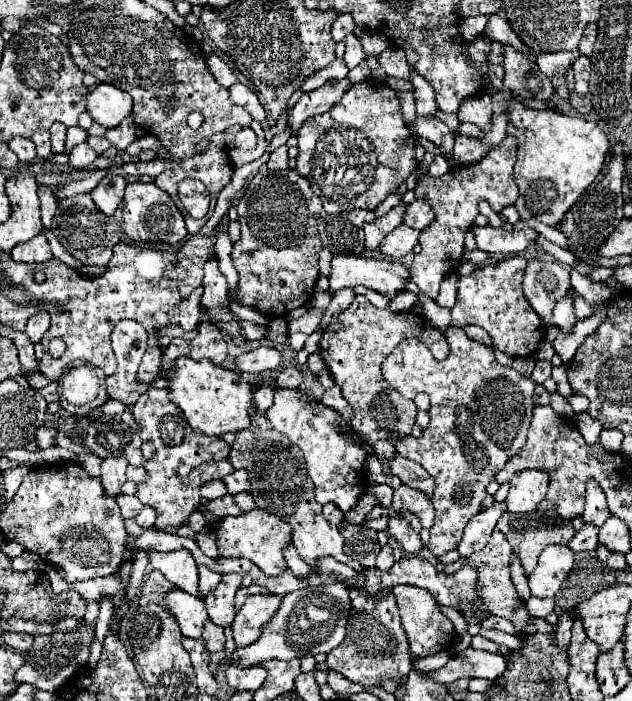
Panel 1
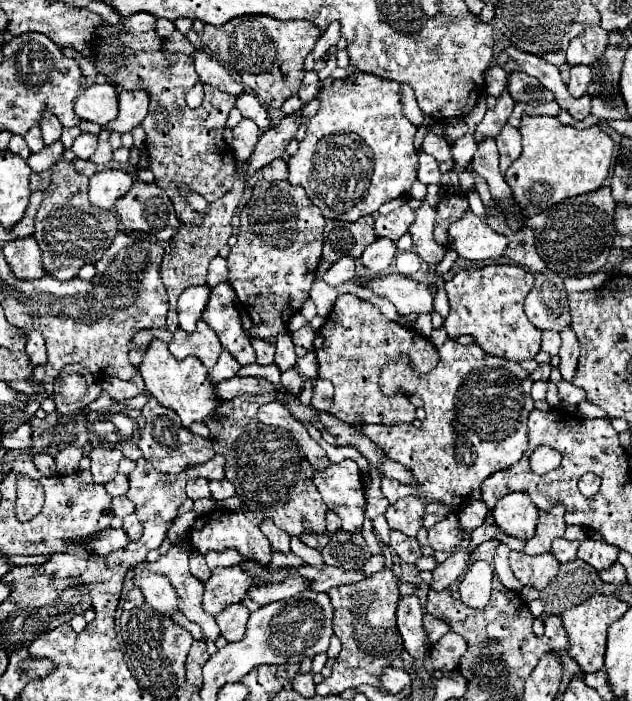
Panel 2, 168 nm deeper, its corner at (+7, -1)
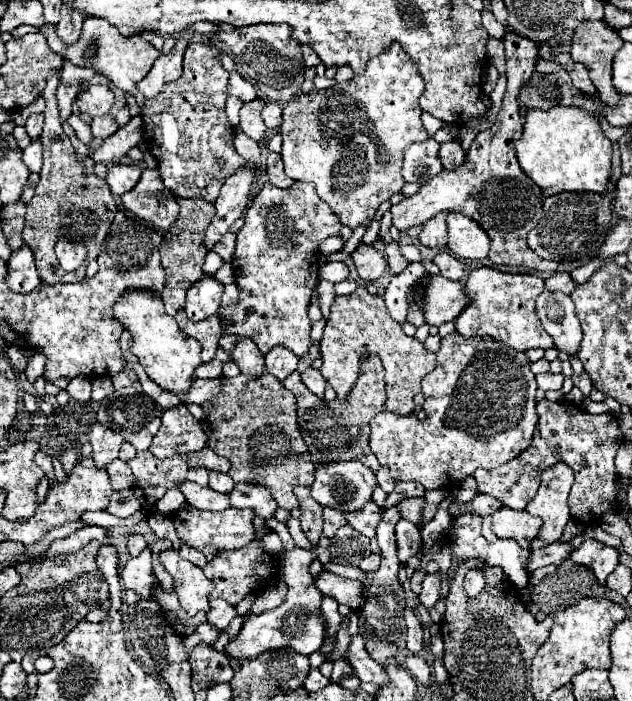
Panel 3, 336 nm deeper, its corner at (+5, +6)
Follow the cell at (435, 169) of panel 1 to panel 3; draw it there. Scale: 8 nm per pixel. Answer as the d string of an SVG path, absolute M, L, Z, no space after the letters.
M426 139L422 143L414 143L404 151L404 167L402 177L408 183L426 183L442 171L442 163L438 157L440 145L434 139Z

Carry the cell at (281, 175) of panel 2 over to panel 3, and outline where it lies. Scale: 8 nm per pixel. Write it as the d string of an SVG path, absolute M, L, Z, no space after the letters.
M268 151L268 155L266 155L266 173L270 177L270 183L276 185L276 187L290 187L294 183L290 177L284 175L284 165L282 165L282 159L280 159L278 153Z

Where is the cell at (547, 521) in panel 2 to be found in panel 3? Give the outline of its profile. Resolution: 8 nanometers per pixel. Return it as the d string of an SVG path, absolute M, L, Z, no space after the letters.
M564 463L548 467L542 473L540 489L536 497L526 505L526 511L542 519L542 529L538 533L538 539L552 543L562 537L562 531L570 519L566 497L570 493L572 483L574 475L570 467L566 467Z

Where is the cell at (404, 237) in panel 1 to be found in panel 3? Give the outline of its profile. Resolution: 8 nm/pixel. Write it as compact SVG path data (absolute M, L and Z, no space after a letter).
M362 243L356 249L356 253L352 253L352 259L354 259L360 279L364 279L364 281L376 281L388 269L384 253L380 249L376 249L374 245Z

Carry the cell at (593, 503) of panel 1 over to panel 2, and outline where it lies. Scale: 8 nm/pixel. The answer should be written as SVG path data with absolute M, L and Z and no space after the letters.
M592 472L584 474L584 476L580 478L580 482L578 482L578 488L580 488L580 492L582 492L584 496L590 496L590 494L598 492L600 486L600 477L598 477L596 474Z

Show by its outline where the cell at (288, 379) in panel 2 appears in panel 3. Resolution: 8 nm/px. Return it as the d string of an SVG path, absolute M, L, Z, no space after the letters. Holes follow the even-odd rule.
M366 355L360 365L362 365L360 377L354 383L354 387L352 387L350 397L348 397L346 403L340 403L340 401L326 403L324 399L316 397L302 383L298 371L290 373L284 379L284 387L290 389L296 395L298 427L300 427L300 431L304 431L302 434L308 451L312 454L312 462L315 465L356 459L356 461L362 461L366 467L370 467L374 473L380 467L376 455L368 447L368 435L370 435L368 423L370 423L370 419L374 415L378 415L380 411L384 411L382 409L382 405L386 401L386 393L384 393L384 369L382 369L382 363L380 363L380 359L376 355ZM326 427L330 427L330 439L324 441L313 437L313 435L326 435Z

